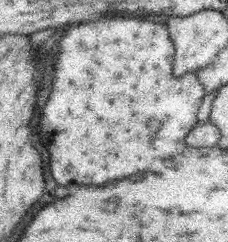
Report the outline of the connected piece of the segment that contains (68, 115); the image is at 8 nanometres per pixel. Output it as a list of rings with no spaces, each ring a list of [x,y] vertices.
[[[135,16],[133,19],[116,17],[107,19],[102,17],[102,21],[92,23],[90,21],[79,24],[80,27],[70,27],[66,35],[60,39],[58,49],[52,57],[54,61],[54,95],[48,99],[44,107],[44,117],[42,117],[42,143],[48,147],[52,155],[52,173],[60,185],[104,185],[108,181],[116,179],[128,179],[130,175],[138,175],[140,171],[148,171],[154,165],[154,159],[158,157],[176,157],[182,153],[182,149],[188,148],[187,139],[190,132],[199,124],[198,113],[204,103],[207,91],[198,73],[188,73],[186,76],[176,77],[174,75],[175,63],[177,61],[177,43],[174,42],[173,35],[167,23],[154,23],[154,21],[144,20],[144,17]]]

